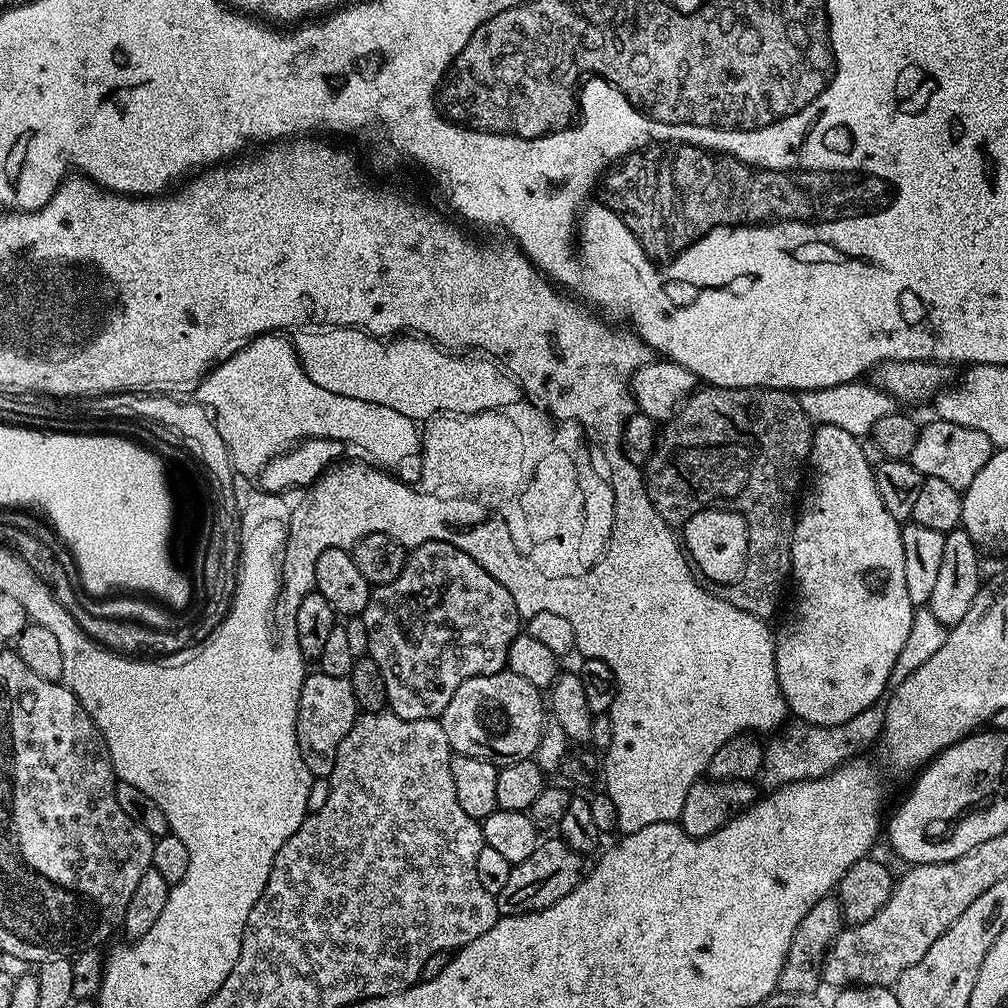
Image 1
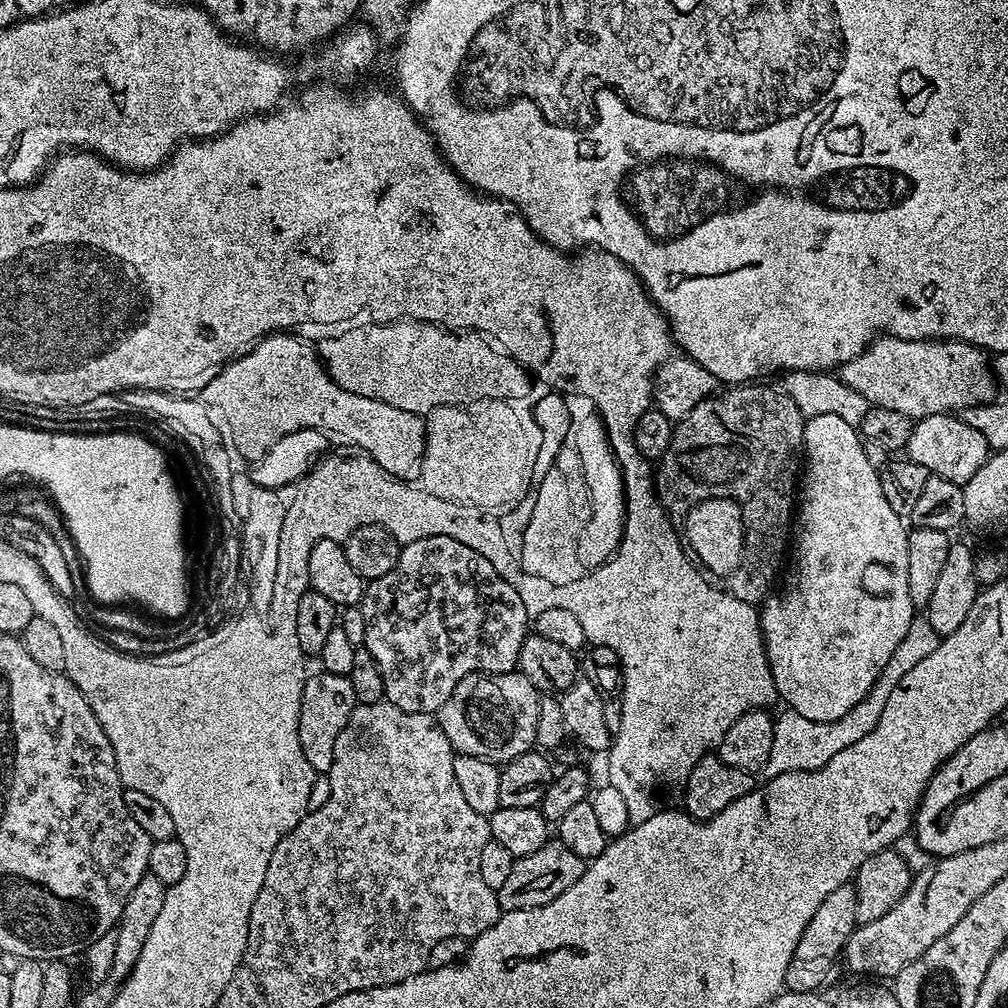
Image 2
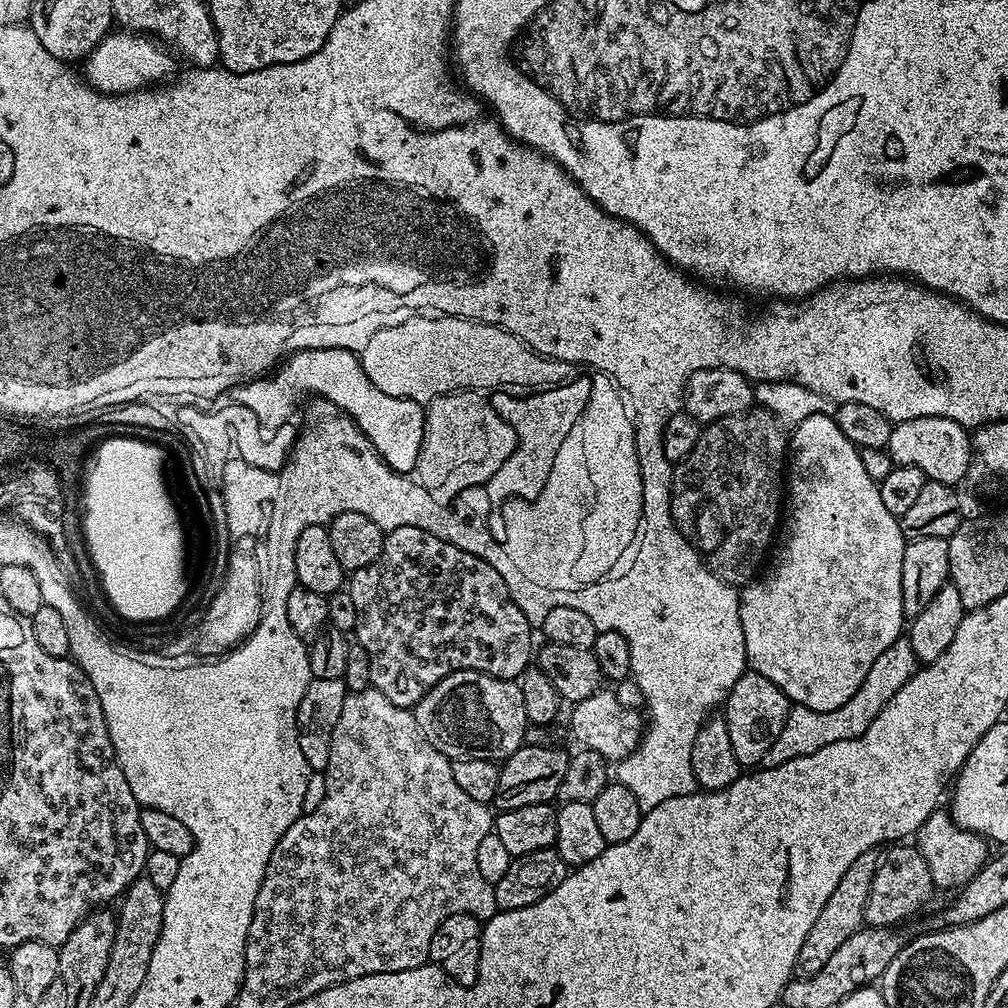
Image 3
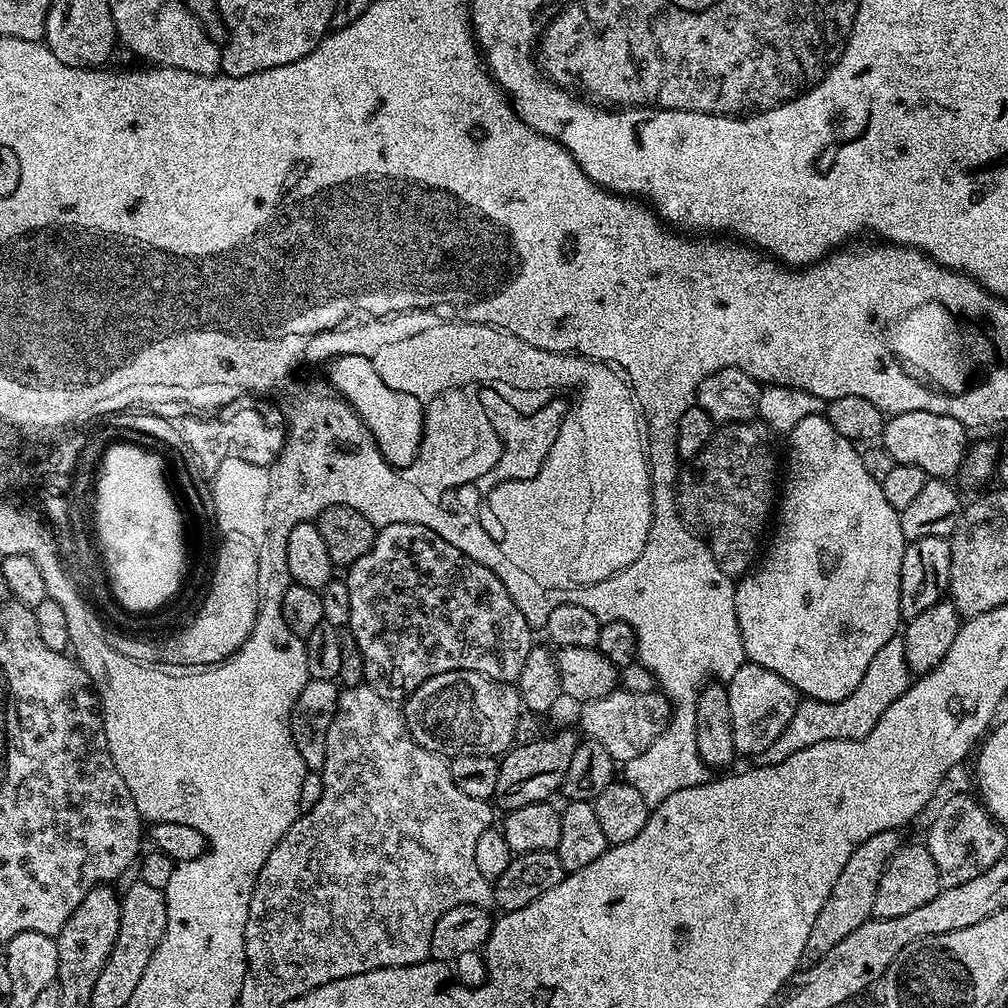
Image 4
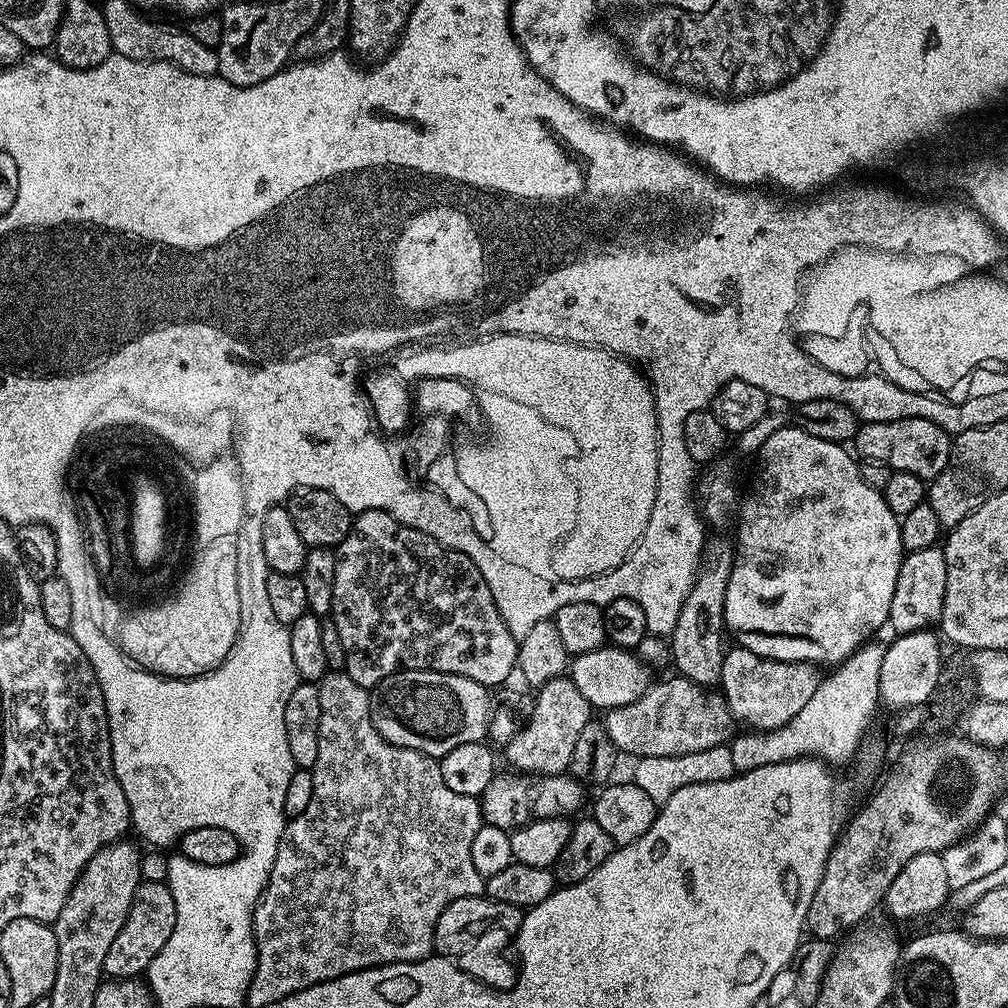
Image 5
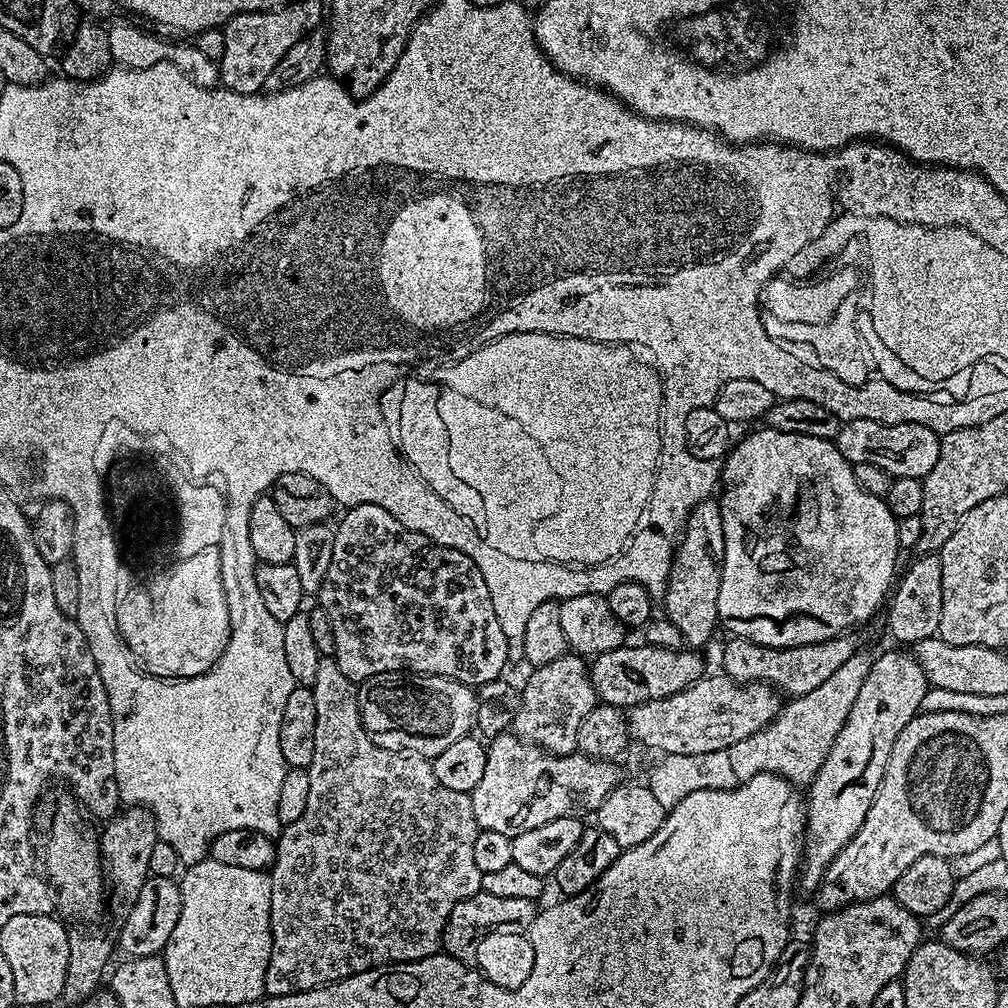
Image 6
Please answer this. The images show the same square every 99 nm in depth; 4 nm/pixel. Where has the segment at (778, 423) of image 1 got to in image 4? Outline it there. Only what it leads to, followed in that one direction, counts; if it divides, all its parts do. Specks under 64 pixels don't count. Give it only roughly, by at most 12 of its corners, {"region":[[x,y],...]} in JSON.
{"region":[[756,426],[721,427],[676,504],[733,578],[753,567],[778,488]]}

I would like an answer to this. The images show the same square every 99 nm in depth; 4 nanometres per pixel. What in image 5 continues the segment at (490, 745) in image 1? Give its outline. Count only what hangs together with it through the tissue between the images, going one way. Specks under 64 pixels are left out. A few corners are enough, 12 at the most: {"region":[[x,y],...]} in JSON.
{"region":[[404,670],[376,727],[439,758],[488,735],[489,689],[445,672]]}

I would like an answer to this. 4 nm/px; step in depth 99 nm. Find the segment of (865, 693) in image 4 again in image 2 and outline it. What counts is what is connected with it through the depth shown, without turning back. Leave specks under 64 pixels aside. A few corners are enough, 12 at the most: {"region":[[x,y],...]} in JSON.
{"region":[[913,615],[866,698],[834,722],[784,710],[763,775],[818,770],[878,726],[886,698],[934,654],[939,637]]}

